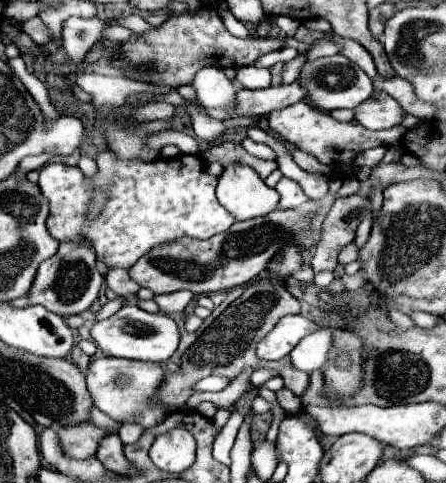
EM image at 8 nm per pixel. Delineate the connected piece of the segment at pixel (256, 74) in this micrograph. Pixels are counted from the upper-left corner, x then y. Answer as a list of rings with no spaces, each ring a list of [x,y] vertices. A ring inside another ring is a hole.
[[[248,65],[242,69],[236,69],[236,79],[246,89],[266,89],[270,85],[270,71]]]

